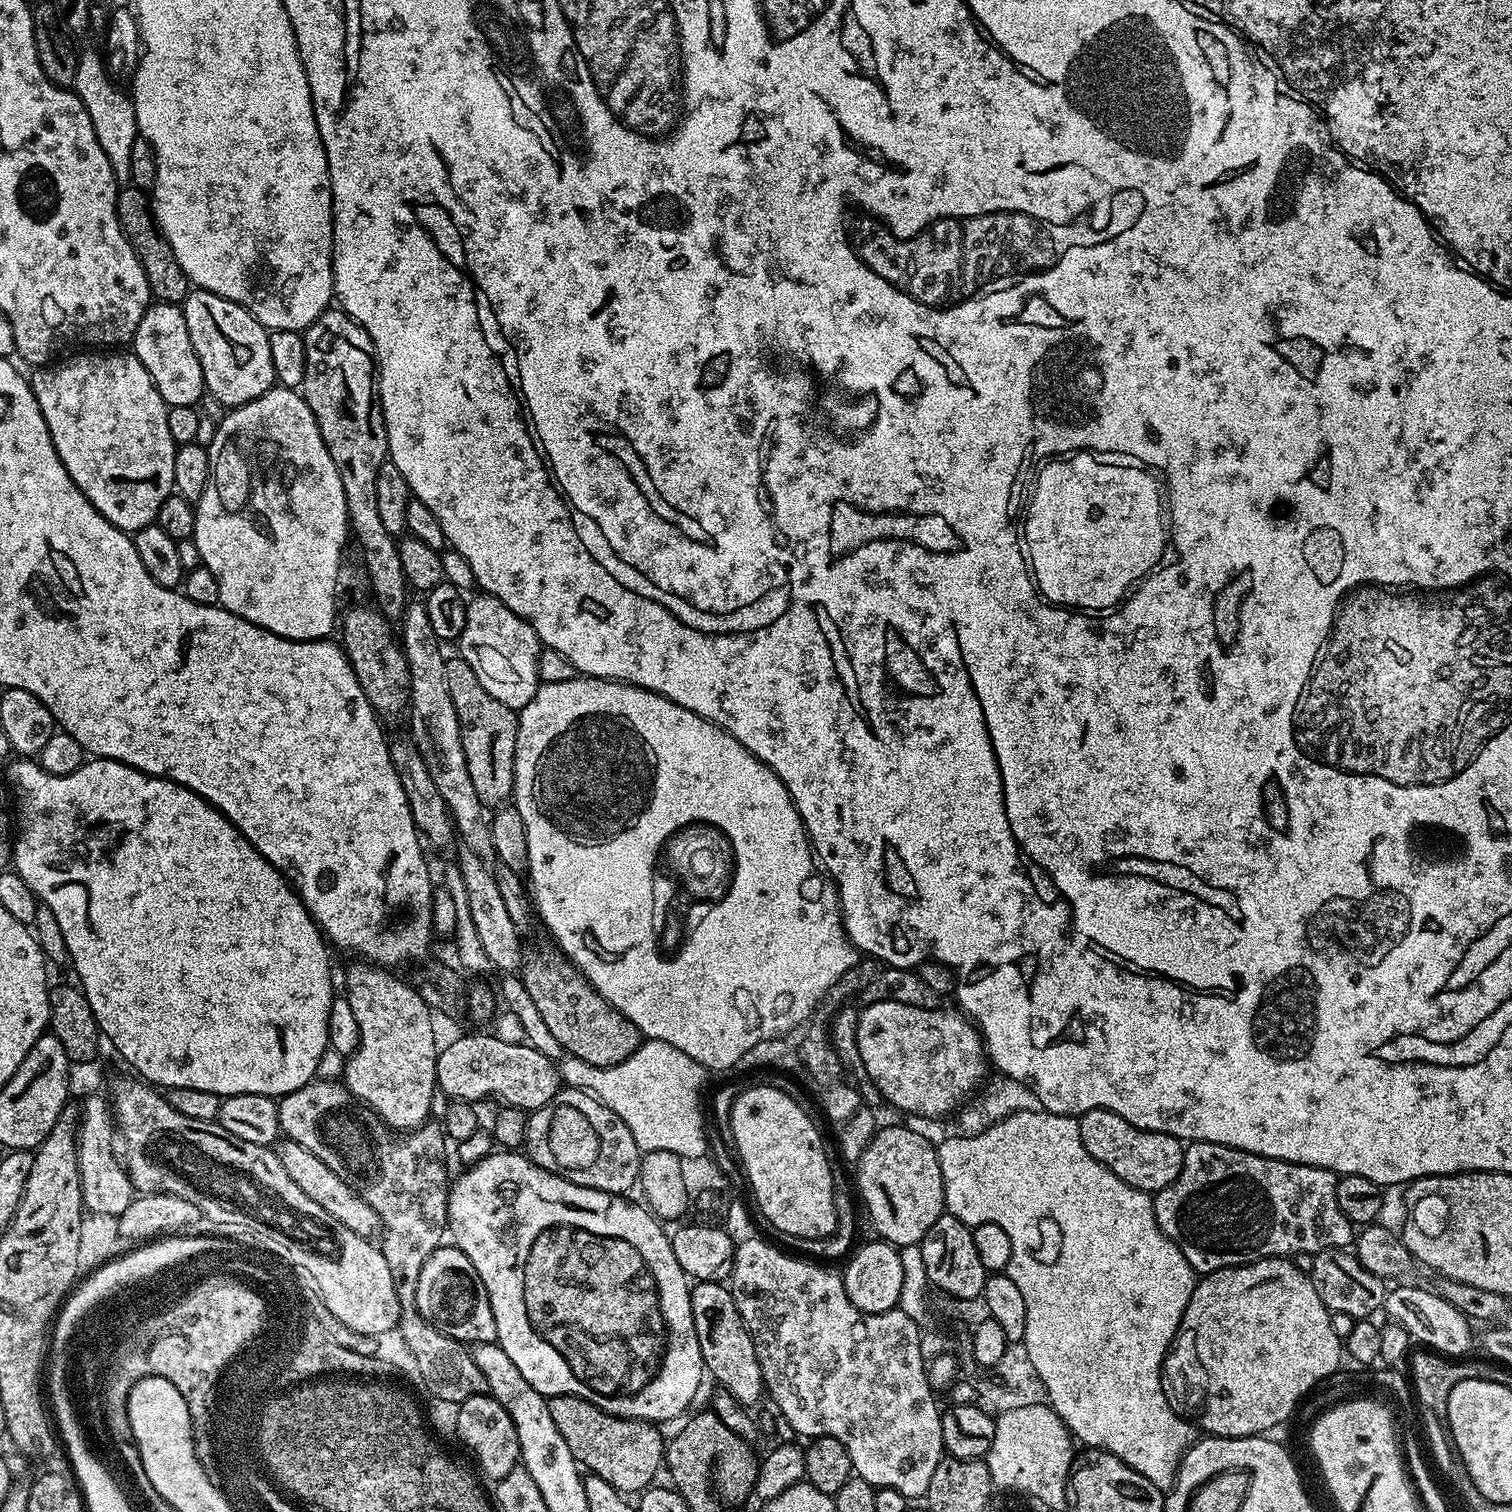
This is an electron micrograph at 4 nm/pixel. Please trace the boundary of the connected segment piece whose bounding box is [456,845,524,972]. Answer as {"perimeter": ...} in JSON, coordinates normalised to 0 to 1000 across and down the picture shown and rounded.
{"perimeter":[[[305,559],[303,562],[302,571],[305,576],[307,586],[308,586],[311,605],[312,605],[312,608],[315,612],[315,616],[321,632],[323,632],[329,642],[330,641],[333,643],[343,642],[347,636],[343,619],[345,618],[344,614],[339,611],[337,604],[335,603],[333,593],[329,589],[329,585],[327,581],[327,577],[308,559]]]}

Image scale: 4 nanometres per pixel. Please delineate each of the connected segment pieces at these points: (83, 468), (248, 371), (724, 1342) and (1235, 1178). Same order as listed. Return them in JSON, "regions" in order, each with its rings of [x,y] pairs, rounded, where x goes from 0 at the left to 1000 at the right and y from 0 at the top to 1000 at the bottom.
{"regions":[[[[66,231],[62,233],[63,233],[62,235],[46,235],[44,237],[42,237],[46,237],[46,238],[40,237],[34,242],[24,243],[23,245],[22,245],[24,247],[21,247],[20,249],[21,260],[25,266],[25,269],[28,271],[28,276],[30,276],[30,282],[33,284],[33,290],[36,292],[36,295],[38,298],[38,300],[41,303],[44,311],[46,313],[46,316],[49,316],[49,319],[53,322],[54,327],[57,327],[58,331],[60,331],[74,347],[81,350],[81,352],[89,353],[91,351],[104,346],[105,336],[110,332],[111,328],[114,327],[115,303],[116,302],[116,297],[118,295],[115,292],[115,290],[112,290],[112,282],[110,279],[112,269],[109,267],[107,261],[104,261],[104,255],[102,255],[99,247],[97,247],[97,242],[94,242],[94,239],[91,239],[89,233],[87,231],[74,231],[72,232],[74,233],[72,235],[68,235],[68,234],[66,233],[68,232]]],[[[125,192],[120,203],[138,263],[140,261],[144,267],[149,267],[149,271],[153,271],[181,256],[183,248],[181,239],[179,239],[178,218],[173,216],[160,202],[141,193]]],[[[464,847],[457,850],[456,866],[459,869],[459,880],[464,893],[466,903],[469,911],[474,913],[478,920],[482,921],[489,929],[498,930],[506,923],[505,909],[499,893],[497,883],[488,869],[483,854],[478,849]]],[[[789,754],[784,759],[783,771],[779,776],[779,779],[776,779],[776,782],[774,782],[774,784],[771,784],[768,788],[764,789],[762,797],[766,806],[766,811],[776,821],[779,824],[779,827],[782,827],[782,829],[784,829],[784,835],[787,835],[787,837],[792,843],[798,843],[800,841],[805,841],[809,839],[818,839],[819,836],[829,836],[831,833],[857,832],[859,828],[870,829],[871,828],[876,828],[878,825],[891,826],[896,820],[896,811],[892,808],[890,803],[888,803],[888,800],[885,800],[884,780],[884,776],[876,772],[870,772],[866,770],[856,770],[850,767],[843,767],[839,765],[833,765],[821,759],[814,759],[810,757]]]]}

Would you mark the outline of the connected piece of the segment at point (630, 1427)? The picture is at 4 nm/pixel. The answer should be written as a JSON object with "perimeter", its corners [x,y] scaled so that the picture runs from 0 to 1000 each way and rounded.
{"perimeter":[[[363,923],[362,924],[364,938],[366,943],[369,943],[369,948],[374,951],[374,956],[377,956],[377,962],[380,962],[381,968],[384,972],[388,972],[391,976],[398,978],[406,983],[406,985],[413,988],[423,988],[426,987],[434,978],[434,973],[437,973],[440,966],[440,952],[437,950],[433,941],[428,939],[417,939],[403,935],[389,926],[382,923]]]}

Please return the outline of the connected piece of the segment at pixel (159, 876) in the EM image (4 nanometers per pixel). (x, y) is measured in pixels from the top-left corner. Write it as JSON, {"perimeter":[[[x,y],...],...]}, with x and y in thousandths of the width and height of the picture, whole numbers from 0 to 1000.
{"perimeter":[[[21,501],[8,502],[11,503],[8,503],[5,505],[5,519],[8,521],[9,525],[11,526],[11,532],[9,529],[10,542],[11,540],[13,542],[13,548],[10,548],[9,550],[9,560],[8,562],[9,576],[13,579],[15,583],[17,583],[17,586],[20,586],[20,589],[23,591],[24,596],[30,598],[36,603],[43,621],[46,640],[48,639],[48,642],[50,642],[51,647],[53,647],[52,651],[55,655],[57,663],[60,663],[60,668],[62,668],[63,678],[66,679],[66,682],[70,686],[71,690],[72,688],[77,692],[77,697],[88,706],[87,708],[91,712],[97,715],[99,718],[105,718],[108,721],[112,720],[139,721],[139,724],[146,726],[154,725],[155,724],[173,724],[174,725],[185,726],[186,725],[191,725],[194,721],[206,717],[208,712],[211,710],[209,708],[212,706],[212,700],[214,700],[214,696],[216,696],[218,695],[217,674],[218,673],[218,665],[221,661],[221,657],[220,657],[220,638],[217,636],[218,625],[216,624],[214,617],[212,616],[209,609],[204,604],[204,600],[198,596],[198,593],[195,587],[191,585],[188,579],[179,569],[173,567],[172,563],[141,532],[138,531],[137,529],[135,529],[131,525],[128,525],[128,522],[126,522],[118,517],[108,516],[106,513],[97,513],[96,511],[92,511],[90,508],[83,507],[81,504],[68,501],[59,502],[53,508],[49,509],[48,511],[45,511],[43,513],[36,513],[34,511],[32,511],[30,509],[27,508],[26,505]]]}

